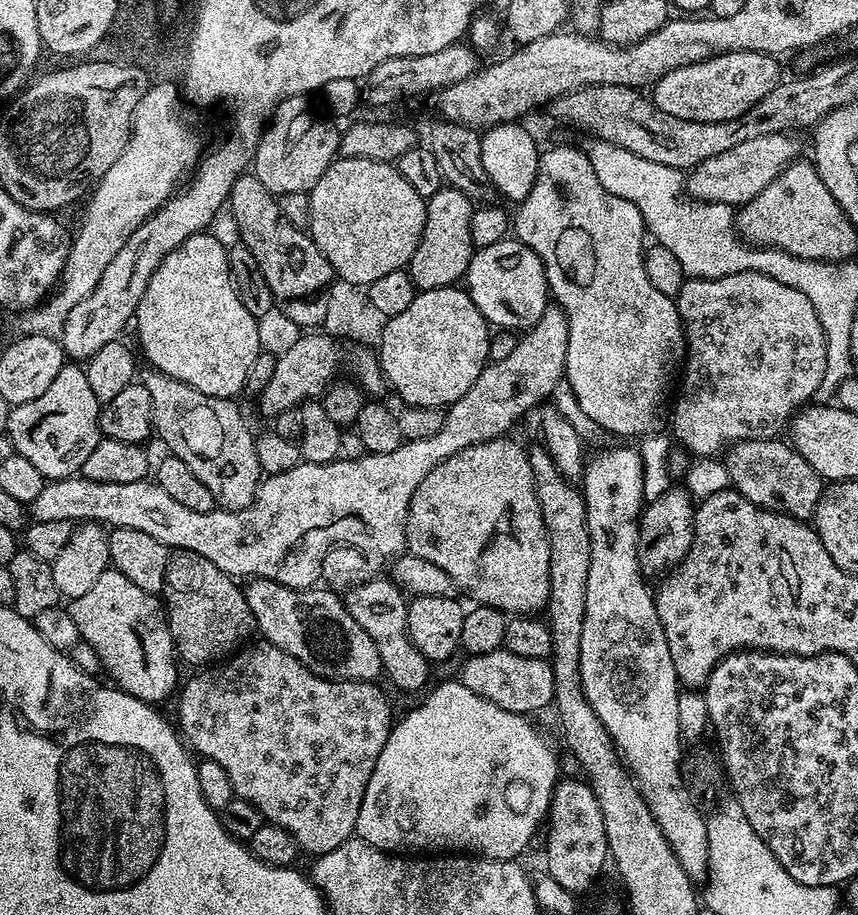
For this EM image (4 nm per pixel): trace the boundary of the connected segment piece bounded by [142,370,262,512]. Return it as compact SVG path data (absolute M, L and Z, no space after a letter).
M155 370L143 373L142 382L150 390L152 426L155 435L171 455L182 458L190 470L214 494L217 505L229 512L249 508L260 488L262 473L256 453L256 436L248 429L235 399L207 396L186 382L178 382Z

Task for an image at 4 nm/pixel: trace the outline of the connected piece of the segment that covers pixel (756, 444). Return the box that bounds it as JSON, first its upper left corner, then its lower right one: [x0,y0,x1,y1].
[724,439,824,520]

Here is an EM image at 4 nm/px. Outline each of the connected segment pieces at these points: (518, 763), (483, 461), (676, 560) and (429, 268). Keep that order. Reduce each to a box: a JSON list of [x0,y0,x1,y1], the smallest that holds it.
[[355,678,556,860],[406,438,550,614],[636,486,696,577],[406,186,474,292]]

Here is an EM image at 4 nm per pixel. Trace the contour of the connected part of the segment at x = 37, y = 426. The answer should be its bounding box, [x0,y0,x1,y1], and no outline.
[7,363,102,482]

